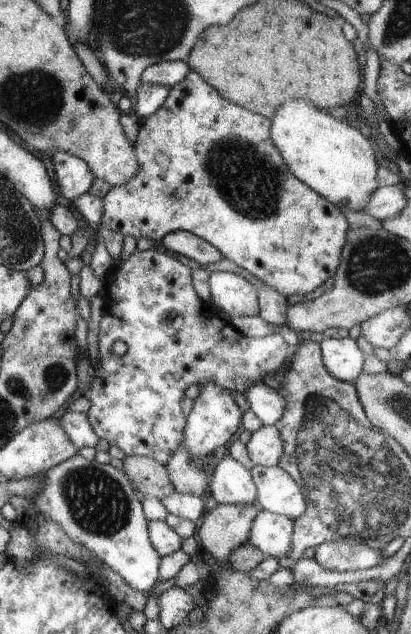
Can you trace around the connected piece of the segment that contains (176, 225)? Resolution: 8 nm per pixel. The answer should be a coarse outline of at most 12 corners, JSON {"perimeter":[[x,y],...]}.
{"perimeter":[[191,70],[99,225],[208,241],[284,296],[350,225]]}

